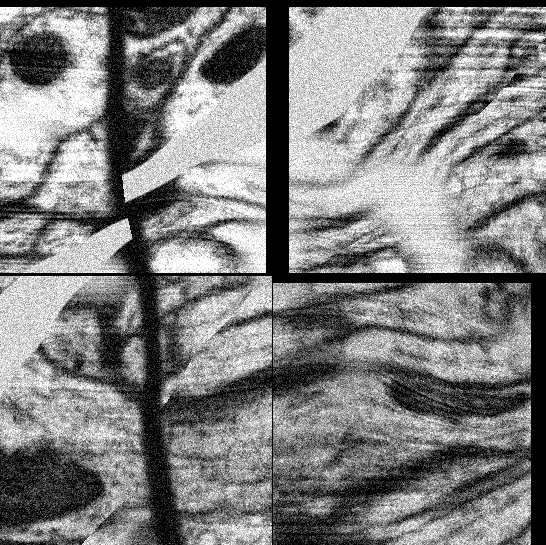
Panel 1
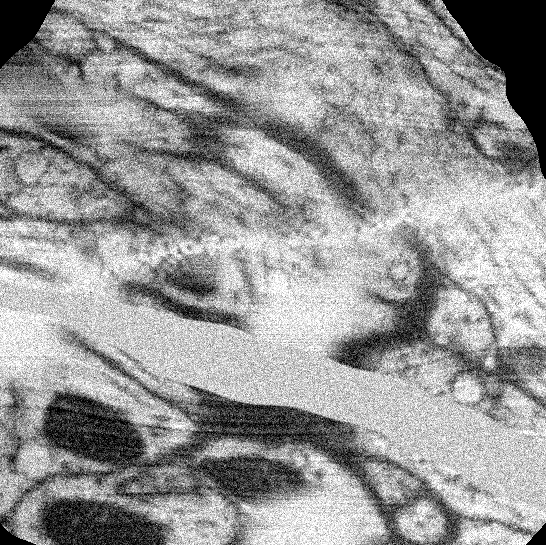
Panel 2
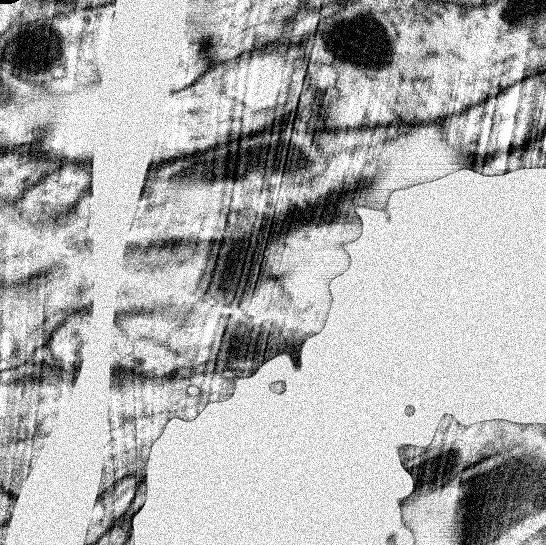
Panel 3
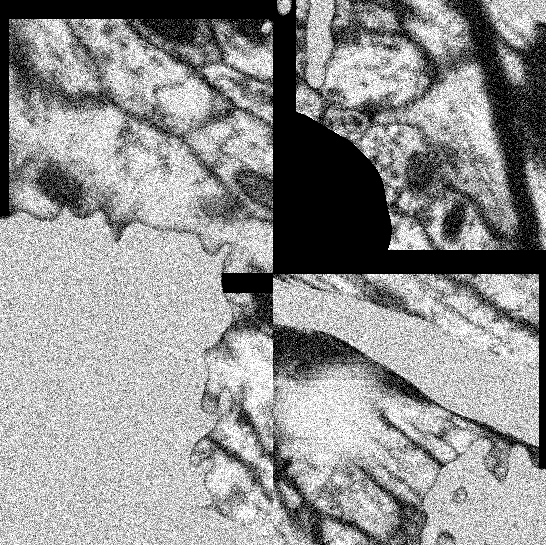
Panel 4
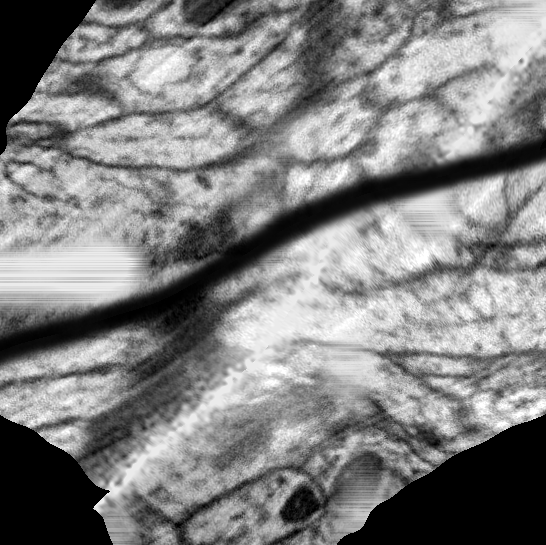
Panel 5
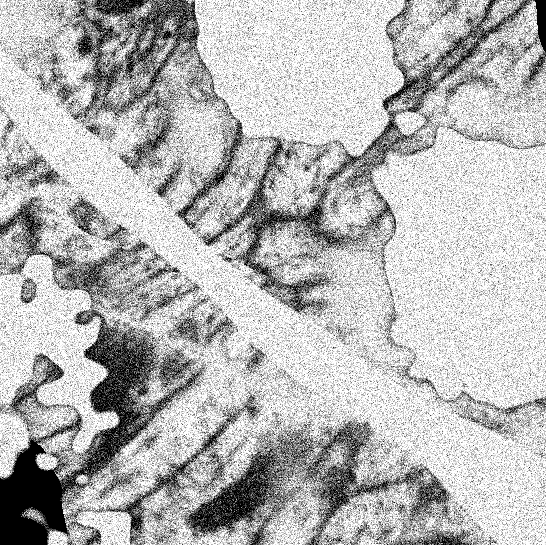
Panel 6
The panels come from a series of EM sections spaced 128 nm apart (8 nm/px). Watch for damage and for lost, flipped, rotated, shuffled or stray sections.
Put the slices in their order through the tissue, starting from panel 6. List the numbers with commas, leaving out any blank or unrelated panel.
6, 5, 4, 3, 2, 1

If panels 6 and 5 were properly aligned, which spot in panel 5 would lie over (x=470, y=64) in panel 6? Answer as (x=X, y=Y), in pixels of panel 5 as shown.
(x=510, y=238)

